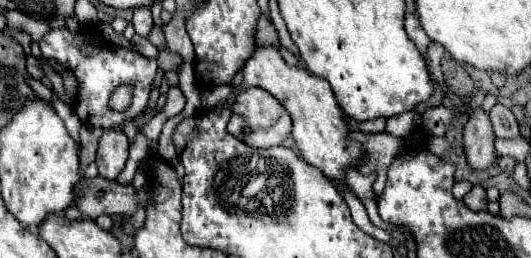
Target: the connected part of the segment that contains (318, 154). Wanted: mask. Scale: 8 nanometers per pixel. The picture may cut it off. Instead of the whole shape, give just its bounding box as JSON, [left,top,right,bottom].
[242,46,360,180]

